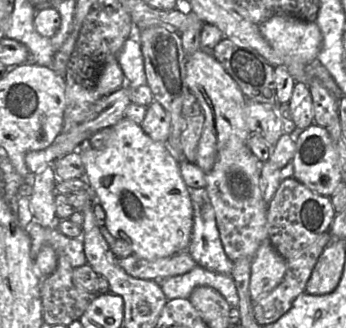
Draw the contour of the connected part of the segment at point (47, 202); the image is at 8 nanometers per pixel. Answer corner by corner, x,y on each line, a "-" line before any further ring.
54,163
35,173
30,205
34,221
43,227
56,227
56,183

